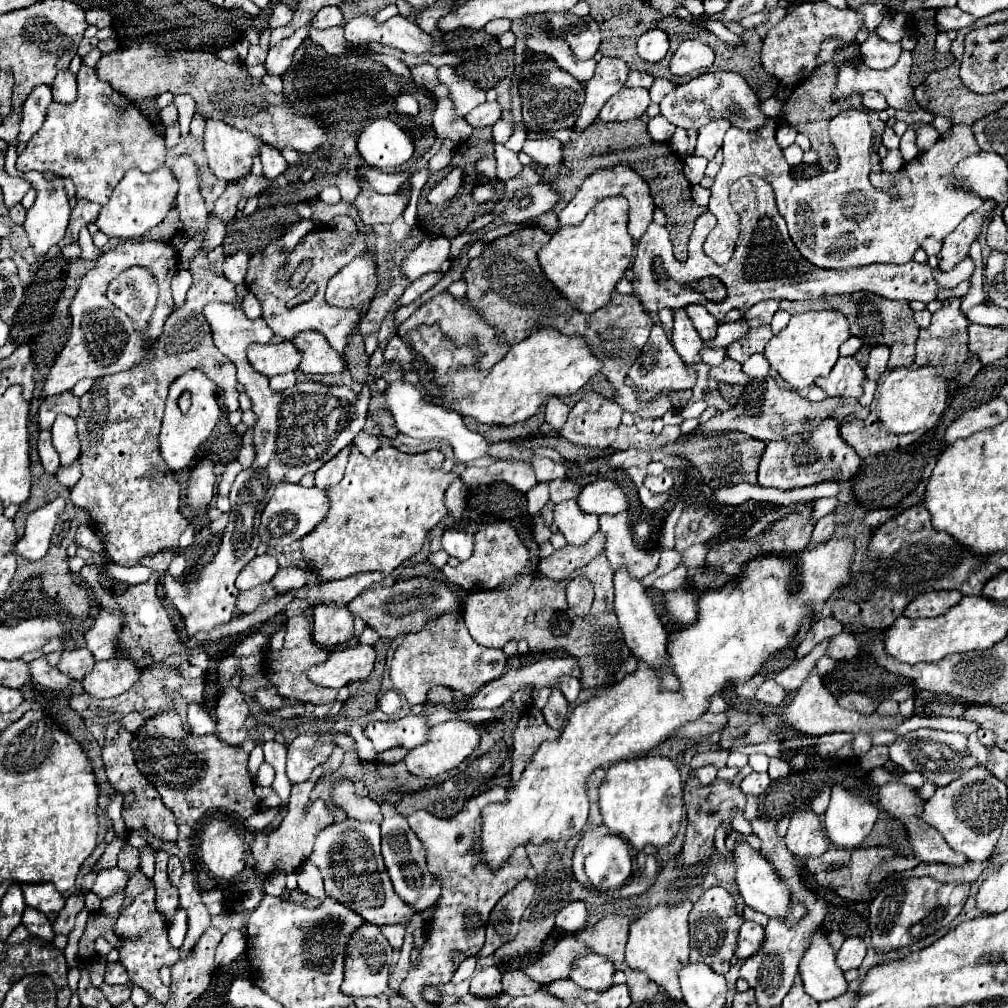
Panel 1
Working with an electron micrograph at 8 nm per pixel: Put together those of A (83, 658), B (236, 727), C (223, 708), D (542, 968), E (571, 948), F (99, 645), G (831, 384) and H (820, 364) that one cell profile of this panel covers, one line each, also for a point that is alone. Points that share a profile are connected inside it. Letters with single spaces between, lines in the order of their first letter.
A
B C
D E
F
G
H

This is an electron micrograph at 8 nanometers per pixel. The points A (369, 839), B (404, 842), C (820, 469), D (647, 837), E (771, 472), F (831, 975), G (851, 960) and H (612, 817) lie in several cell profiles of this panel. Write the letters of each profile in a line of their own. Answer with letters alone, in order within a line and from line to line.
A
B
C E
D H
F
G

